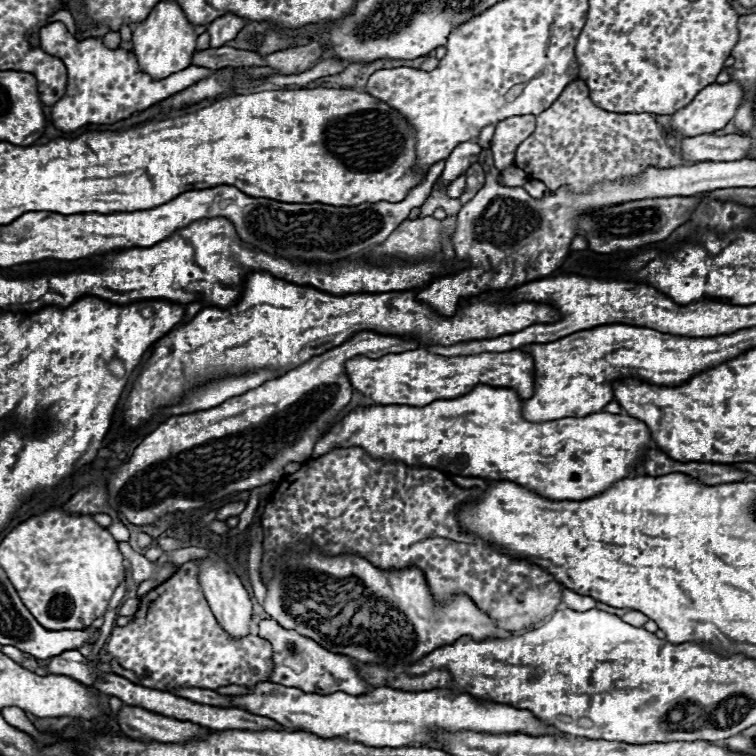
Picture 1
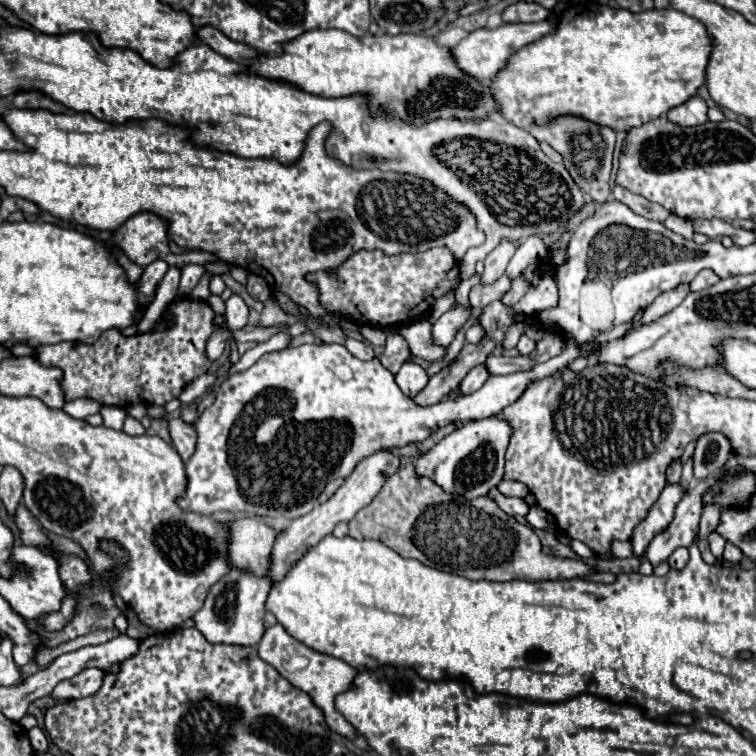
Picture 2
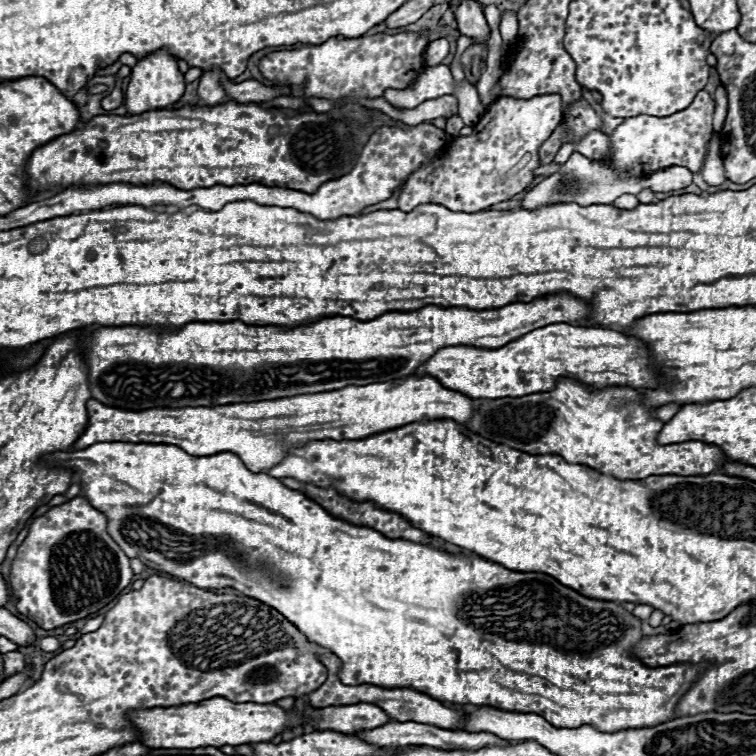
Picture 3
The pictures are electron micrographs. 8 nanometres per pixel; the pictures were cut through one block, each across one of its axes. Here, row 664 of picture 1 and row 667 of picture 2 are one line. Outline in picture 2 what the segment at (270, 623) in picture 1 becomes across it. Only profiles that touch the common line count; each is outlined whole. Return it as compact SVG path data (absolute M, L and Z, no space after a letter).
M280 624L268 628L268 636L262 636L260 644L258 644L258 654L264 662L268 662L270 666L274 666L292 686L304 690L306 694L312 696L312 700L316 702L316 706L320 706L324 710L324 716L326 716L326 724L332 732L348 738L348 740L356 740L360 734L354 730L352 724L348 724L344 720L344 716L334 708L334 698L336 694L342 694L342 692L348 692L352 688L352 682L358 674L356 668L352 668L350 664L346 664L344 660L340 658L334 658L334 656L328 656L328 654L320 654L316 650L310 650L306 648L304 644L300 644L298 640L294 640Z

